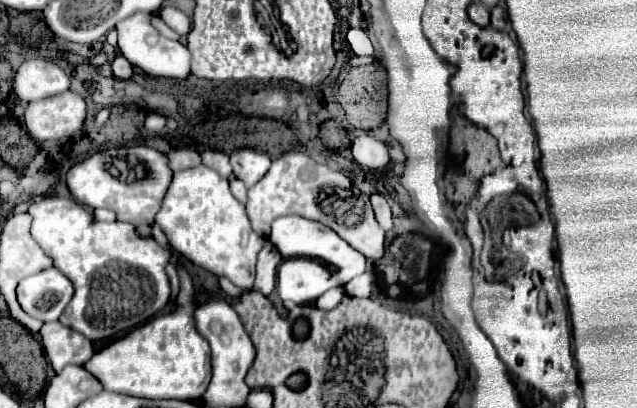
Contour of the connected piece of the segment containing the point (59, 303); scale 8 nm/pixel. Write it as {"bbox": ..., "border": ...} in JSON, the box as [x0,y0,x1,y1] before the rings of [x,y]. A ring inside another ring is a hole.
{"bbox":[16,267,72,323],"border":[[[56,267],[22,279],[16,289],[22,309],[44,323],[56,321],[62,315],[72,293],[72,283]]]}

